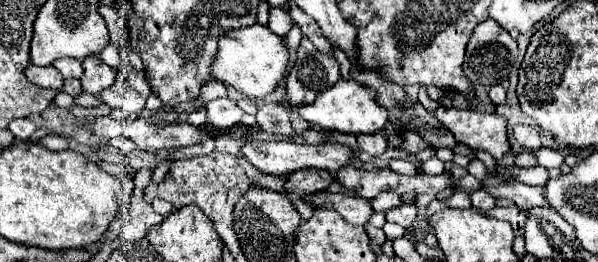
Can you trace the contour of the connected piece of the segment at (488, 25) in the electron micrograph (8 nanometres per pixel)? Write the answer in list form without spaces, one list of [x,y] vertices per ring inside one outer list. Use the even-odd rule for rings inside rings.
[[[487,18],[485,22],[481,22],[469,44],[467,44],[467,54],[465,54],[465,64],[463,64],[463,70],[465,70],[465,76],[475,82],[475,84],[483,84],[487,88],[495,86],[495,84],[501,84],[503,80],[509,78],[511,70],[515,68],[517,64],[517,58],[519,58],[519,50],[517,50],[517,42],[509,36],[509,32],[505,32],[493,18]]]

